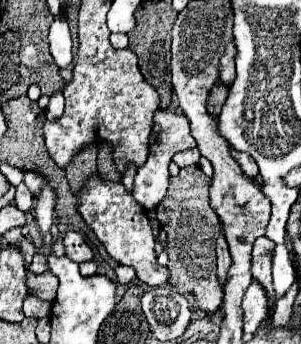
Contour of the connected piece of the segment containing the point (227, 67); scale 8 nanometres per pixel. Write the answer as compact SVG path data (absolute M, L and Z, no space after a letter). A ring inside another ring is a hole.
M232 43L226 47L222 59L220 59L220 83L222 85L232 85L234 83L234 57L236 57L236 47L232 47Z

